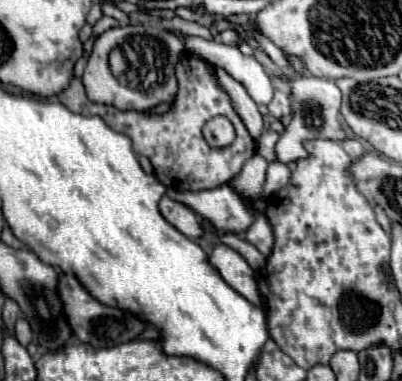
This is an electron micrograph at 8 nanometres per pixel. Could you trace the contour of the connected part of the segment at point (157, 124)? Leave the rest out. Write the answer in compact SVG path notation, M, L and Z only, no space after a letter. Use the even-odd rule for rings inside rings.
M183 54L181 62L177 64L177 80L179 80L179 92L175 96L175 104L167 114L161 114L161 116L147 116L143 112L121 112L113 106L93 104L87 100L79 78L75 78L69 84L69 88L63 90L57 98L69 110L79 114L89 114L89 116L101 116L109 128L129 136L133 140L133 150L151 160L155 168L155 176L167 188L175 188L179 192L207 190L207 188L217 188L221 184L231 182L241 172L243 164L255 154L257 150L255 140L249 136L239 114L235 112L231 98L215 82L215 76L205 60L191 54ZM219 114L227 116L237 130L237 140L233 142L233 146L227 146L225 150L213 150L201 138L201 126L209 118Z

